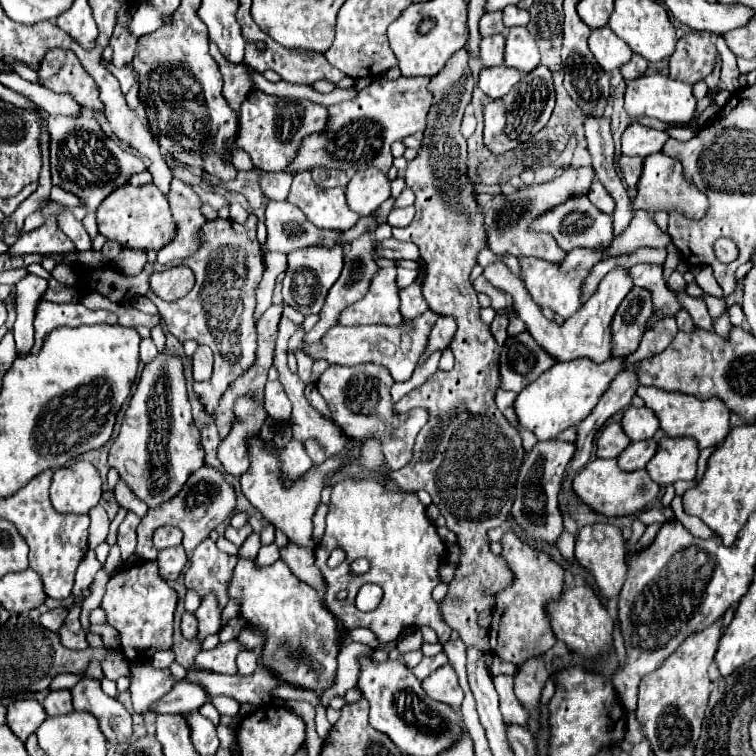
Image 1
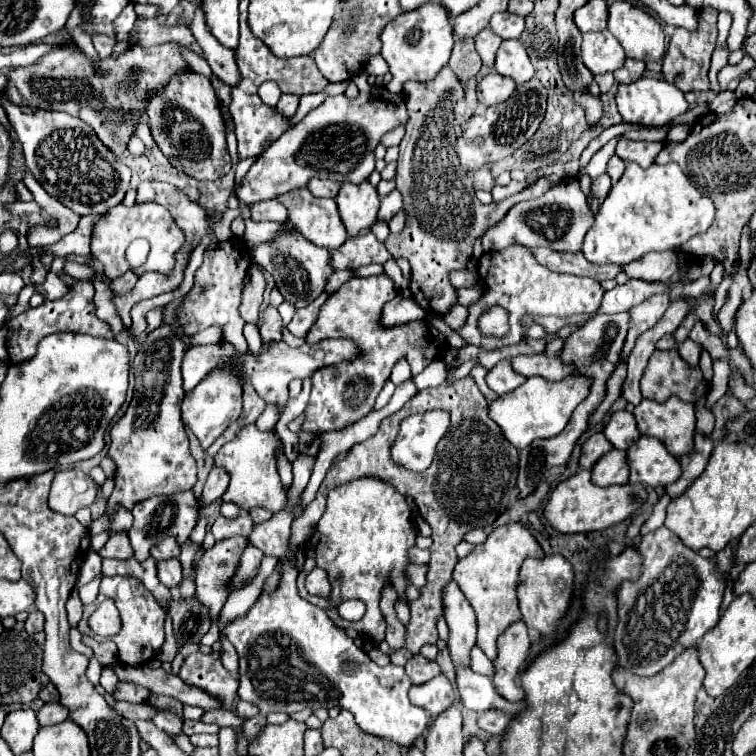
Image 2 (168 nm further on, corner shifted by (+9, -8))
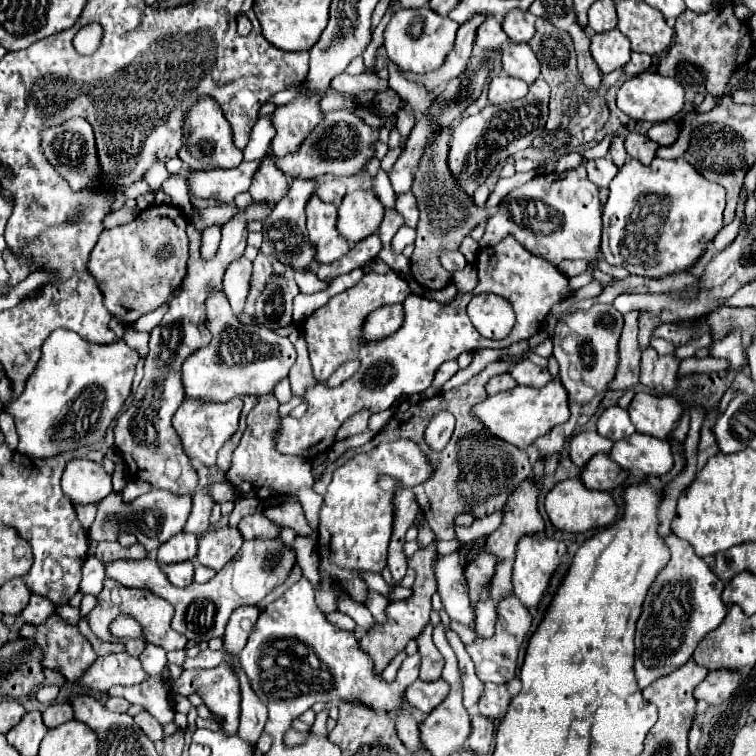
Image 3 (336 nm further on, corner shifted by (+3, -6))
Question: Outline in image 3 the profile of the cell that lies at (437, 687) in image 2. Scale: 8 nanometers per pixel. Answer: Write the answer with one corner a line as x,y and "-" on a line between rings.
418,679
414,681
414,685
410,685
410,689
406,689
406,701
410,703
410,707
422,711
424,715
428,715
436,705
440,705
446,695
448,683
442,679
432,683
424,683

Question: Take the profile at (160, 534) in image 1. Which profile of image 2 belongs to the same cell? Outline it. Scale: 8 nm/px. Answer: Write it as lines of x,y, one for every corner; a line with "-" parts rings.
166,537
162,543
158,543
156,547
152,547
152,551
150,551
150,557
154,557
156,561
178,557
178,555
180,555
180,545
172,537

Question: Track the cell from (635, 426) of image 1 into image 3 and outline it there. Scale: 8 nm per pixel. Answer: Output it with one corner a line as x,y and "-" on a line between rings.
614,405
614,407
608,407
608,409
602,411
602,415
596,421
596,431
606,439
618,441
618,439
630,437
636,429
630,421
628,411

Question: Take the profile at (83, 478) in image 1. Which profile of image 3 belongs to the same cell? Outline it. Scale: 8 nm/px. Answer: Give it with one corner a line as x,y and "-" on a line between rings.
72,459
64,469
62,489
72,503
98,503
112,493
112,481
100,463

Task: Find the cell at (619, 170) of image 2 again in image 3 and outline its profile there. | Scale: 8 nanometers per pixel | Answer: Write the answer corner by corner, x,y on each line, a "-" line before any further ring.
622,133
612,137
612,145
610,145
610,151
608,151
608,153
610,153
612,161
616,163
616,167
622,167
622,165
626,163
628,153
626,153
626,149
624,149
624,135
622,135

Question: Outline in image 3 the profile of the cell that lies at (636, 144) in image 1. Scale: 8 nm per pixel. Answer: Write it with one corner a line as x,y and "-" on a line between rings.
628,133
626,135
626,151
632,159
638,159
642,165
650,165
656,155
658,143
654,143
650,137
640,133

